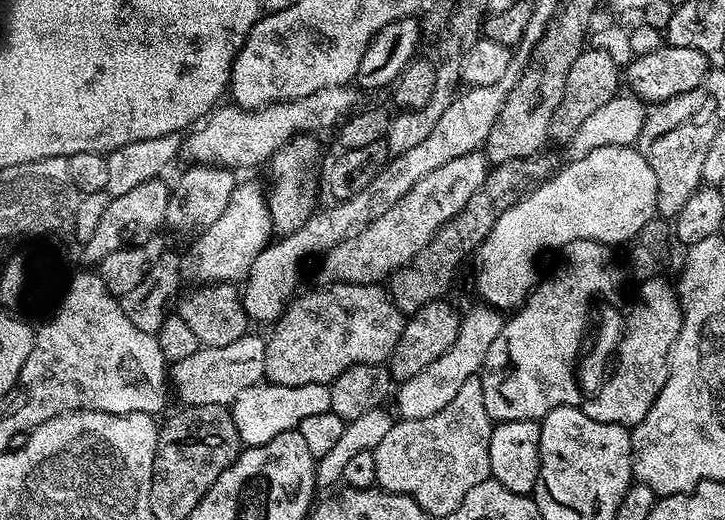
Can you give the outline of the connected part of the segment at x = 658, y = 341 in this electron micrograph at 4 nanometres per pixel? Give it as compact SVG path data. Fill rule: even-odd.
M657 274L639 285L636 305L626 316L624 338L616 348L614 367L595 396L583 401L584 413L594 418L594 422L638 425L642 418L646 418L650 406L654 406L662 386L666 386L668 359L672 357L672 347L680 333L684 314L680 310L675 287L662 277Z

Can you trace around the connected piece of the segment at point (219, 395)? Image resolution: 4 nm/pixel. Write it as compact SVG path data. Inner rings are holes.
M249 334L238 338L238 342L230 342L230 346L201 346L190 358L175 361L170 368L170 384L180 395L180 404L222 404L230 406L242 390L261 383L265 379L266 340L262 335Z

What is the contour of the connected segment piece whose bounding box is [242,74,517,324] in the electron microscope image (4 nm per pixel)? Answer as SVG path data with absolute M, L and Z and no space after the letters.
M510 74L502 78L502 82L494 82L494 86L478 86L461 91L449 109L442 114L442 118L435 123L434 130L418 146L413 146L400 155L393 155L386 167L372 179L370 186L366 186L348 200L332 202L329 203L329 208L321 207L313 211L295 231L283 235L280 241L277 239L269 243L262 254L258 254L258 258L254 260L242 288L243 306L249 319L254 322L270 322L269 324L279 321L297 291L302 260L308 260L315 252L323 253L335 244L341 244L343 240L358 235L371 220L376 220L386 210L390 210L392 204L397 204L409 188L415 186L422 178L426 178L430 170L438 170L438 166L446 166L446 162L462 158L462 154L483 149L516 81L517 77Z

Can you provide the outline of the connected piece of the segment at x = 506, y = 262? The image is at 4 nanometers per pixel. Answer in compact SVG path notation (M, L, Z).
M622 144L602 146L598 150L590 150L590 154L585 156L569 159L559 171L537 184L517 204L510 206L510 210L506 210L506 214L502 214L498 222L494 222L494 230L484 235L478 249L480 273L476 276L476 288L480 291L480 298L490 308L520 308L538 283L536 263L543 252L552 252L555 248L556 251L562 250L575 240L598 240L609 246L627 245L636 237L638 230L642 230L642 226L646 226L646 222L650 222L657 215L657 198L658 178L654 178L650 162L646 162L646 158L642 158L642 154L635 147Z

